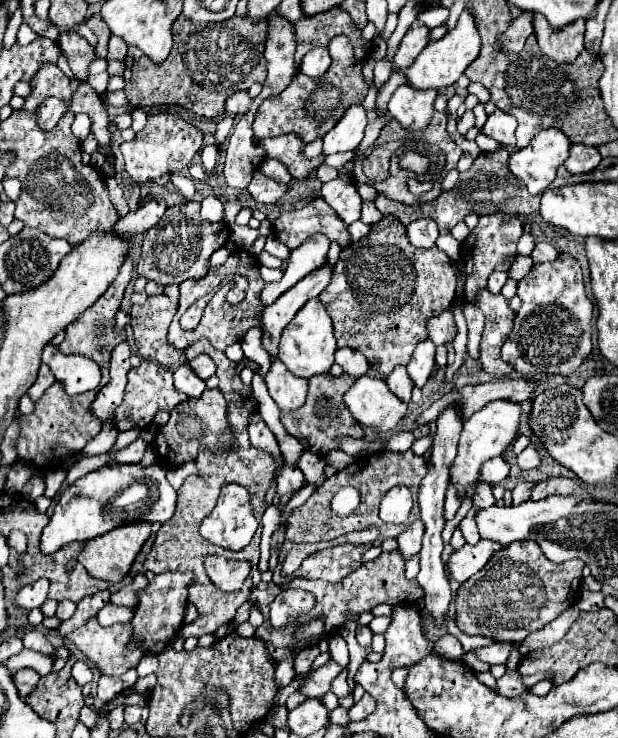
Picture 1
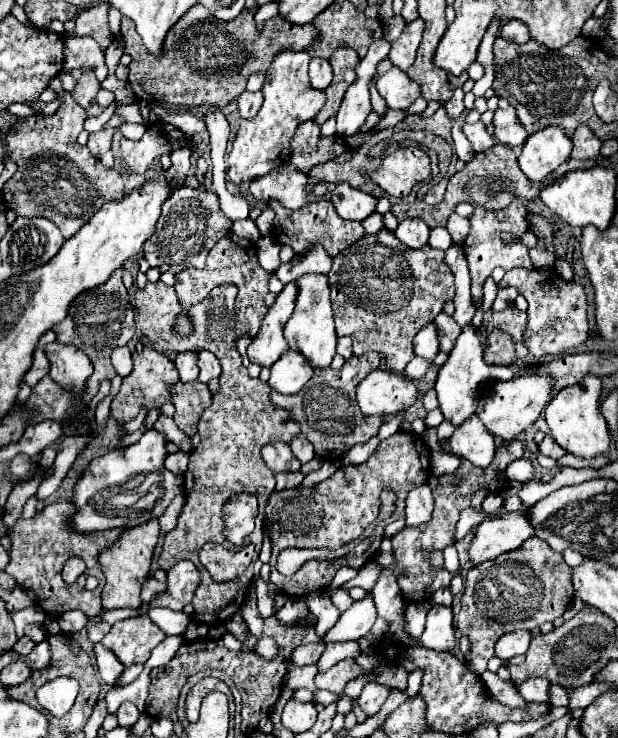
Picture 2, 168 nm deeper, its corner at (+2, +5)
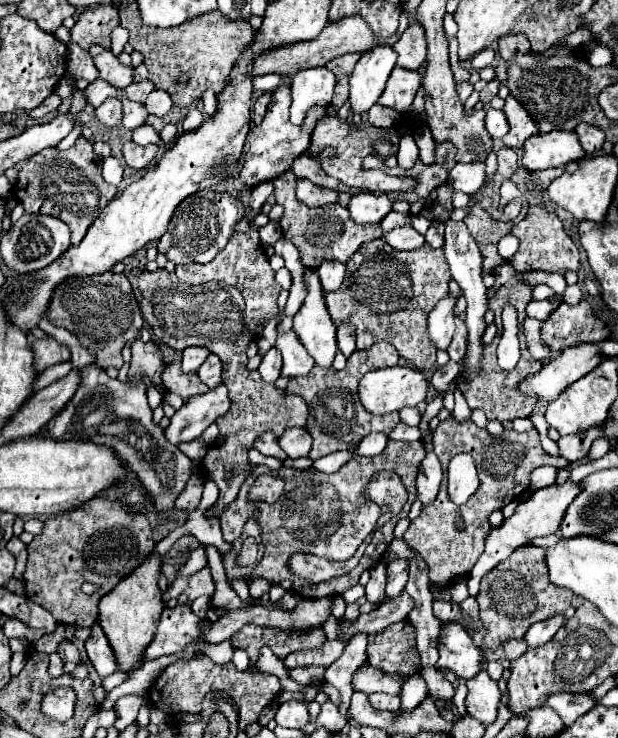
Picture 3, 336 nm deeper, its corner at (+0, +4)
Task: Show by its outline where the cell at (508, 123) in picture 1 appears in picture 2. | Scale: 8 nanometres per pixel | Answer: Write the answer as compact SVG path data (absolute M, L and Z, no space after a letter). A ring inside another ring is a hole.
M499 99L499 107L495 111L493 125L495 125L493 137L503 145L517 147L517 145L523 145L527 139L527 131L521 129L515 109L505 99Z

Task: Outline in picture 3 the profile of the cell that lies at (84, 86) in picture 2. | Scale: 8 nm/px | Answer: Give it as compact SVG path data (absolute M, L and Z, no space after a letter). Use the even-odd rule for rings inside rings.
M69 44L67 74L71 74L73 78L85 78L87 82L93 82L99 78L99 72L97 72L89 52L81 46L75 46L75 44Z

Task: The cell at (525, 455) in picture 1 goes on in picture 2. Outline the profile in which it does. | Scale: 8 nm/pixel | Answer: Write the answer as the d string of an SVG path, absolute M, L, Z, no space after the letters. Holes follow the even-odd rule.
M545 437L537 447L539 447L539 453L543 453L543 455L547 455L547 457L551 457L551 459L561 459L561 457L565 455L565 449L561 449L561 447L553 441L553 437Z

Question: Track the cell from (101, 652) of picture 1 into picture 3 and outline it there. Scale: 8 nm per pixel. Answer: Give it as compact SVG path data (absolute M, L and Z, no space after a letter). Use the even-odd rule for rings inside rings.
M175 606L165 608L157 636L145 650L145 660L153 660L165 654L177 654L185 650L187 644L199 638L203 626L203 618L195 616L191 606Z

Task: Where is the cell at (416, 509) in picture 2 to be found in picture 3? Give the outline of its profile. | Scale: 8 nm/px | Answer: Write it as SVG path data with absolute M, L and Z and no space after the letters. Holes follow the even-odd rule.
M429 452L423 458L423 462L419 466L419 474L417 474L417 496L425 506L431 504L431 500L437 496L441 480L443 480L441 464L439 464L437 456L433 452Z

